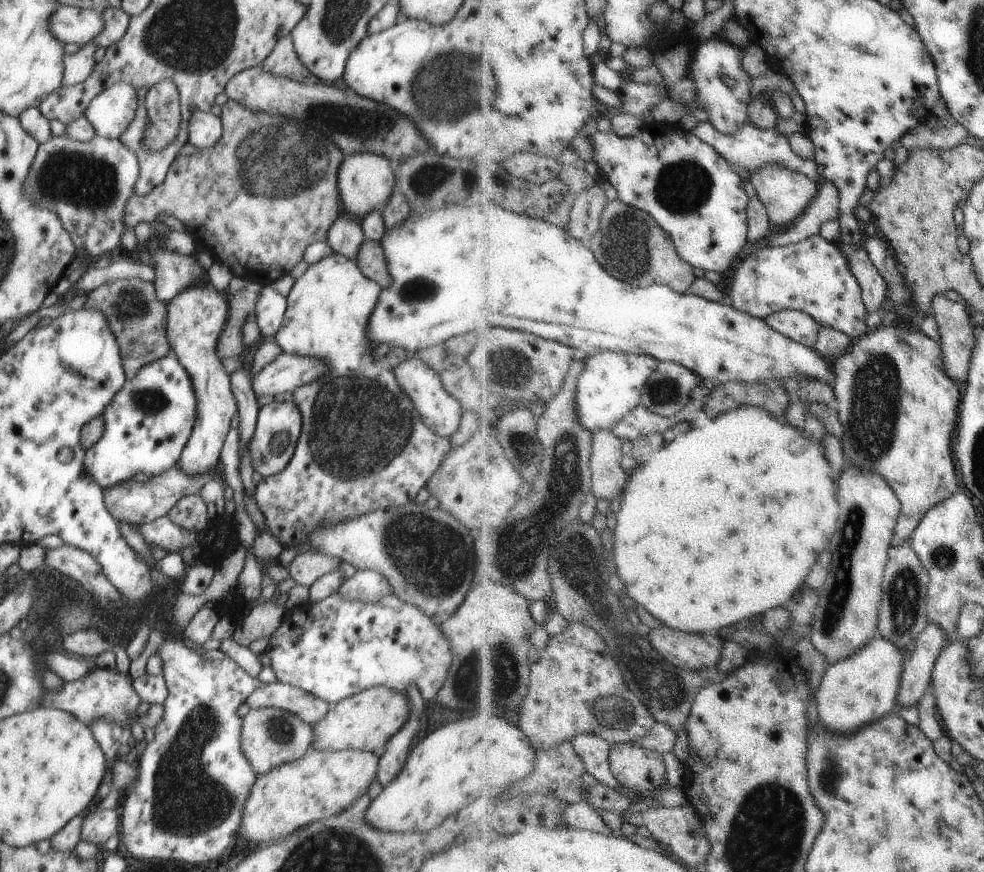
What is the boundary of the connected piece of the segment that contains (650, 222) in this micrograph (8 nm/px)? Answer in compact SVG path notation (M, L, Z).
M621 199L607 207L602 231L591 241L590 248L608 273L636 287L663 283L677 292L688 293L698 279L696 268L680 256L672 236L660 227L656 218Z

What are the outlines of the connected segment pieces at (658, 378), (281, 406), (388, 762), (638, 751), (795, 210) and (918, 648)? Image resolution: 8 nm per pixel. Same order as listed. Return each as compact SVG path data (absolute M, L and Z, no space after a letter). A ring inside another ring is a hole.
M662 361L656 375L647 383L643 405L658 415L674 417L687 408L693 393L704 382L703 377L690 368Z
M278 398L259 408L255 433L251 437L251 466L262 477L270 477L284 471L294 455L302 431L302 416L294 402Z
M414 686L407 689L406 698L409 702L409 720L386 742L386 750L379 758L377 778L382 787L393 781L401 772L412 748L412 742L420 731L420 712L426 702L422 699L419 689Z
M618 743L611 753L611 770L630 790L645 795L668 786L664 756L634 743Z
M771 165L752 173L752 182L757 189L759 198L769 211L771 222L778 226L797 223L806 214L808 208L815 203L822 186L808 176L792 171L790 168L783 168L781 165Z
M928 622L924 633L908 653L898 706L918 706L924 699L936 660L947 641L944 630Z

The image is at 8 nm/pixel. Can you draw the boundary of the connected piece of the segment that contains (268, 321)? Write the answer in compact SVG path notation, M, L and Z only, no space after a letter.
M264 283L253 311L261 336L275 336L282 325L287 310L287 298L282 297L269 283Z

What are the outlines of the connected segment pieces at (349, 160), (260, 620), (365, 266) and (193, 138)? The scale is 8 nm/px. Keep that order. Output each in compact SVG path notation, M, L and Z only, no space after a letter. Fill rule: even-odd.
M362 152L358 155L343 158L337 182L342 206L351 217L361 221L362 218L378 210L382 212L392 194L397 189L397 176L392 171L390 160L375 153Z
M272 600L254 604L248 617L236 628L233 640L248 647L255 640L270 637L280 627L285 612Z
M365 240L356 262L362 274L376 282L381 289L388 289L392 285L392 276L387 270L387 259L380 243Z
M195 111L189 121L188 143L196 149L213 148L223 134L221 118L210 111Z

